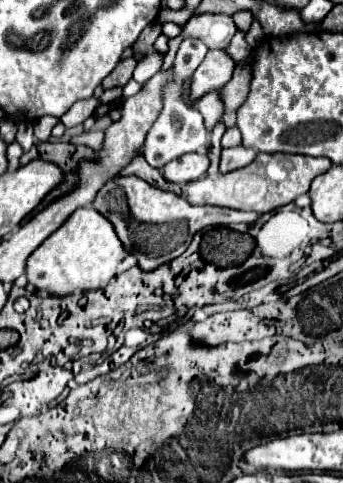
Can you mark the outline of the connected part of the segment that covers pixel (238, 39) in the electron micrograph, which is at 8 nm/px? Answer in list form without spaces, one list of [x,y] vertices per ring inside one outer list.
[[[238,30],[226,48],[226,51],[235,59],[237,65],[240,65],[249,57],[252,48],[245,41],[245,34]]]

